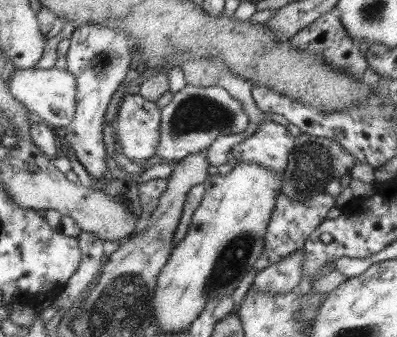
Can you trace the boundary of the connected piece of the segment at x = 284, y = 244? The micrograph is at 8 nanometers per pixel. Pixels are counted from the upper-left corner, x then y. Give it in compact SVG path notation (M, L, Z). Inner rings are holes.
M277 193L275 208L263 236L263 250L253 263L252 269L263 270L267 266L283 260L293 251L300 250L314 228L317 228L321 222L328 218L327 211L333 206L335 206L335 201L333 196L329 194L311 194L311 198L307 198L307 202L299 202L299 198L287 198L284 194Z

